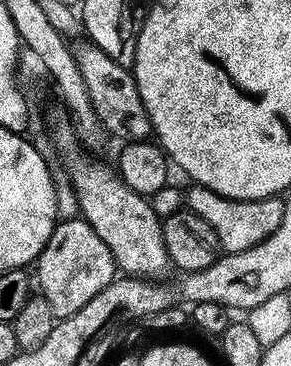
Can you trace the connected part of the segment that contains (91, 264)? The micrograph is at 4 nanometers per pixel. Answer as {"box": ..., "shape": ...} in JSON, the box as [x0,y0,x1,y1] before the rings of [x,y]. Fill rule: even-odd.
{"box":[37,217,117,320],"shape":[[[82,217],[64,218],[56,222],[55,232],[44,245],[42,253],[37,260],[39,267],[39,279],[37,275],[37,287],[49,301],[56,320],[69,317],[81,309],[81,305],[89,305],[105,285],[109,285],[116,278],[117,268],[115,259],[109,253],[109,245],[93,233],[93,229]]]}

